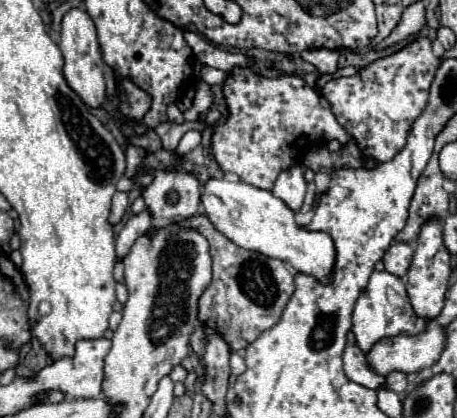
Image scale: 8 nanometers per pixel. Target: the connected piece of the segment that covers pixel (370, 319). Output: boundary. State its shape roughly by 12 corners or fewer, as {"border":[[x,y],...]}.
{"border":[[373,271],[353,309],[355,343],[367,355],[391,335],[417,335],[405,285]]}

